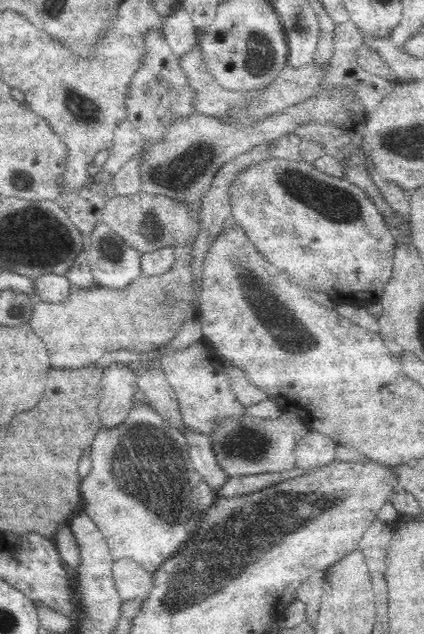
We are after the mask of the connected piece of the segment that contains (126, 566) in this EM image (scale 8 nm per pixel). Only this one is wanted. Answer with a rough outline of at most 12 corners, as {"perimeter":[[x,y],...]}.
{"perimeter":[[137,561],[113,562],[115,587],[123,600],[147,598],[154,573]]}

